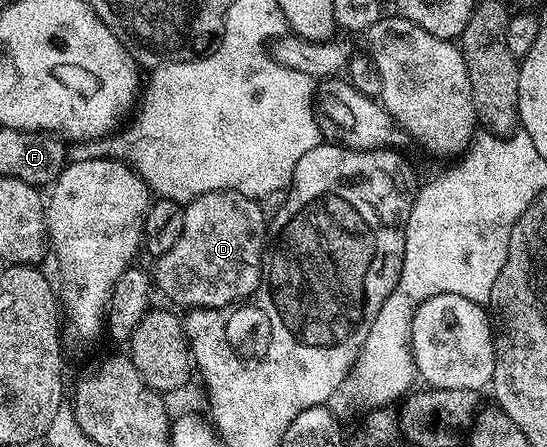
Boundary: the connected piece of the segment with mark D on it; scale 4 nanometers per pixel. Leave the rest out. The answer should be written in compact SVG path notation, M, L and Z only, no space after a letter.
M216 189L213 193L203 193L196 200L187 202L184 205L182 235L178 235L178 243L174 243L166 255L155 258L155 288L159 292L161 289L173 301L173 306L188 305L193 310L223 310L251 298L260 286L266 244L266 213L264 217L260 205L259 200L236 193L233 189Z

